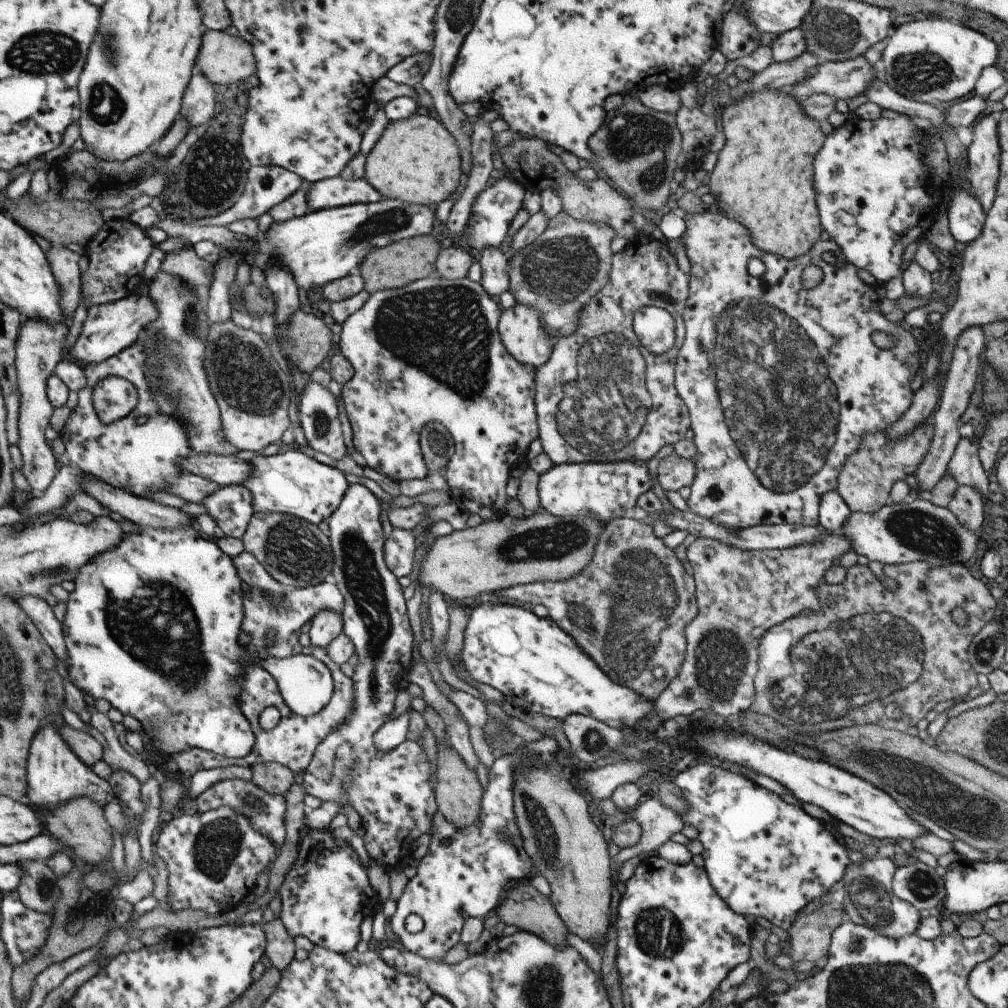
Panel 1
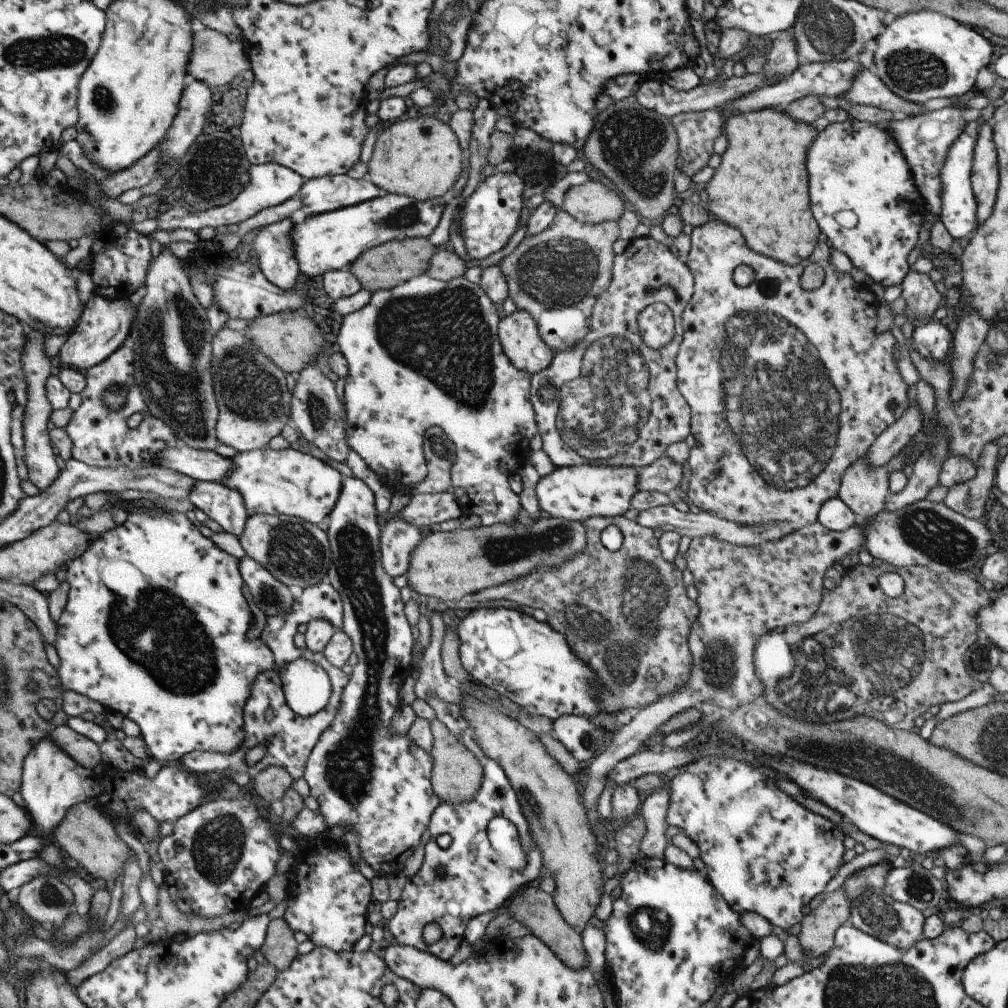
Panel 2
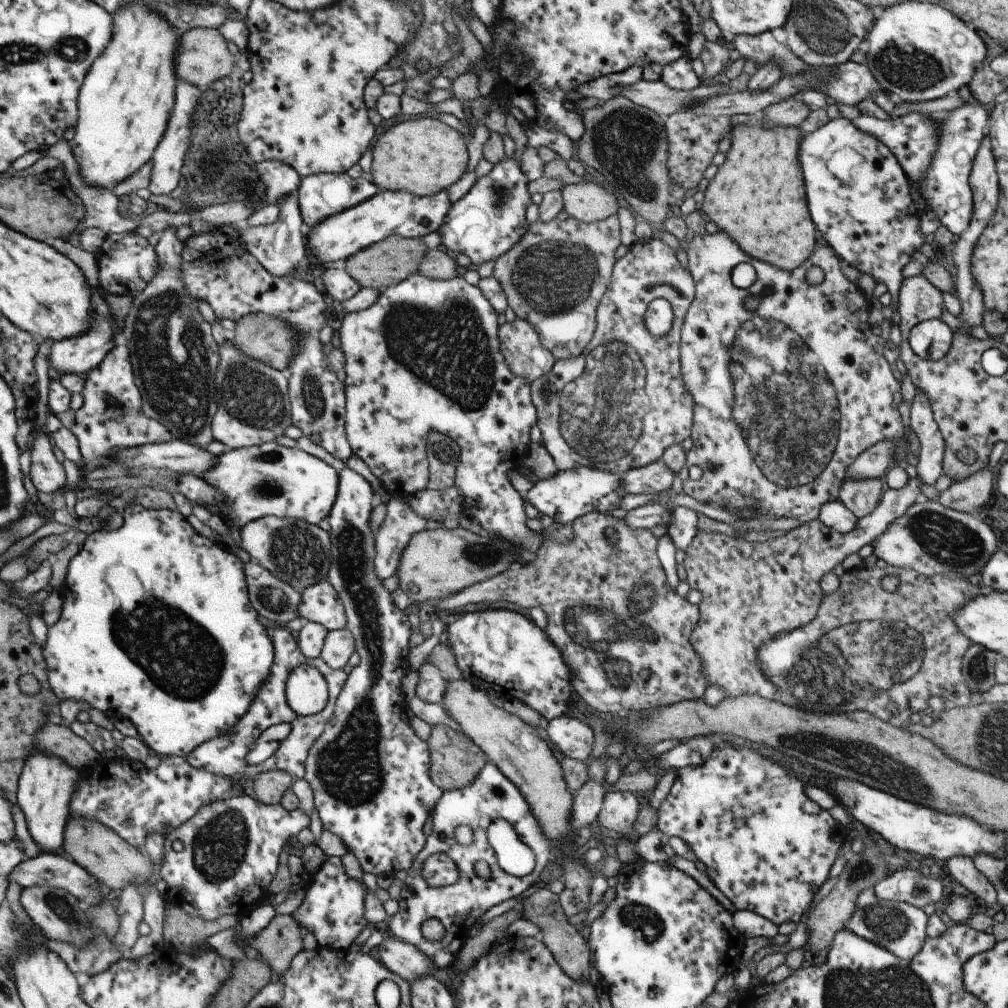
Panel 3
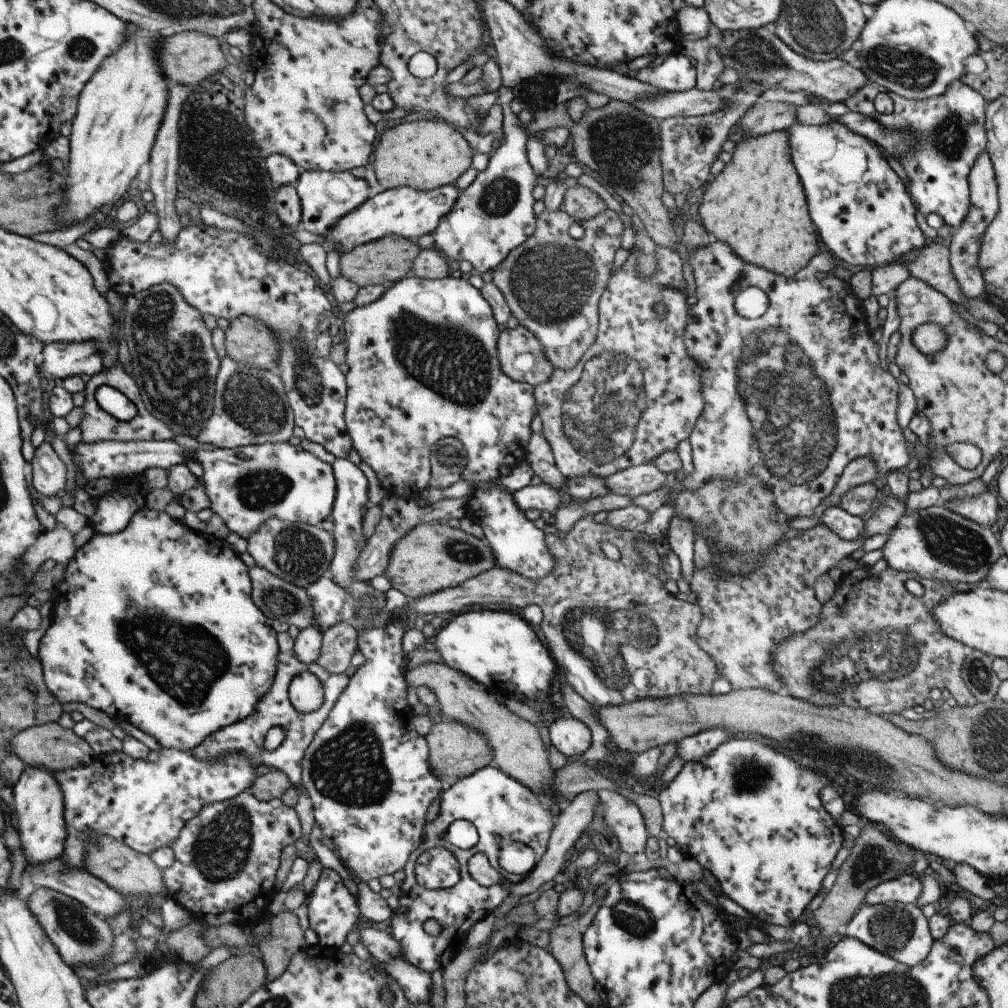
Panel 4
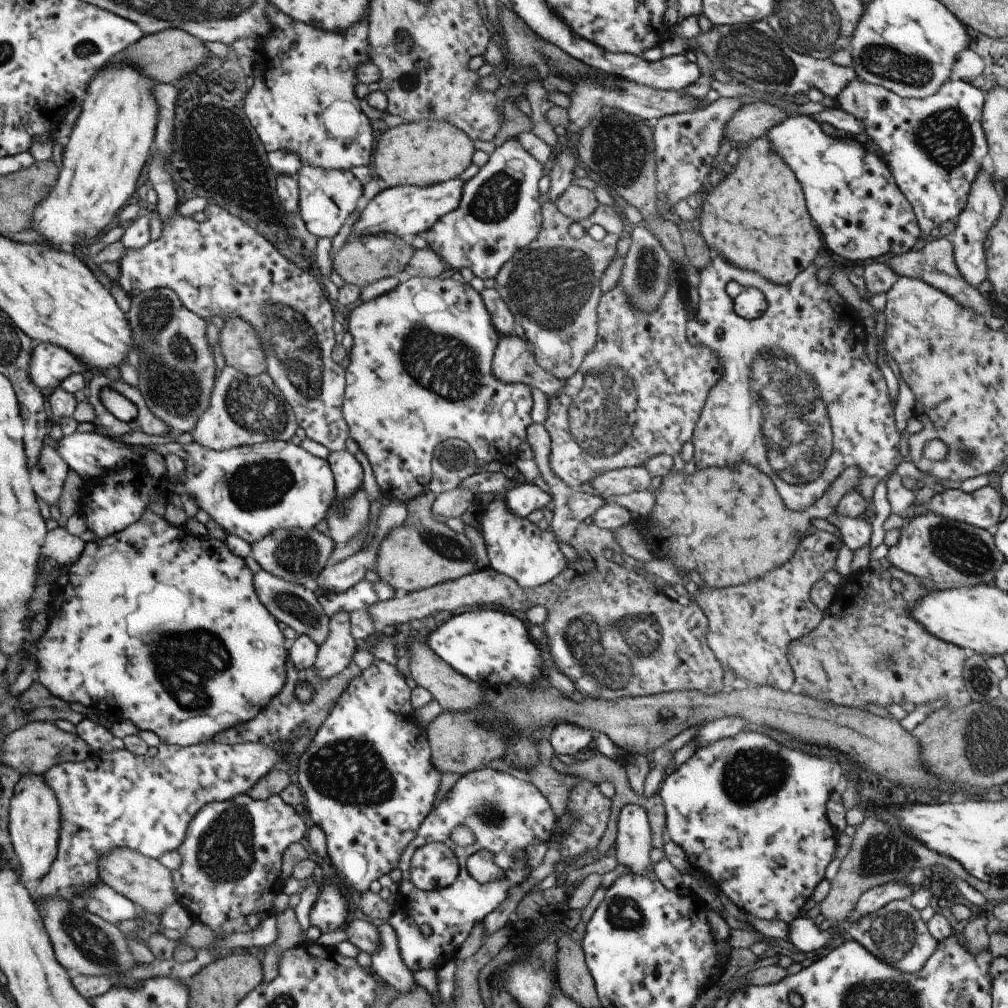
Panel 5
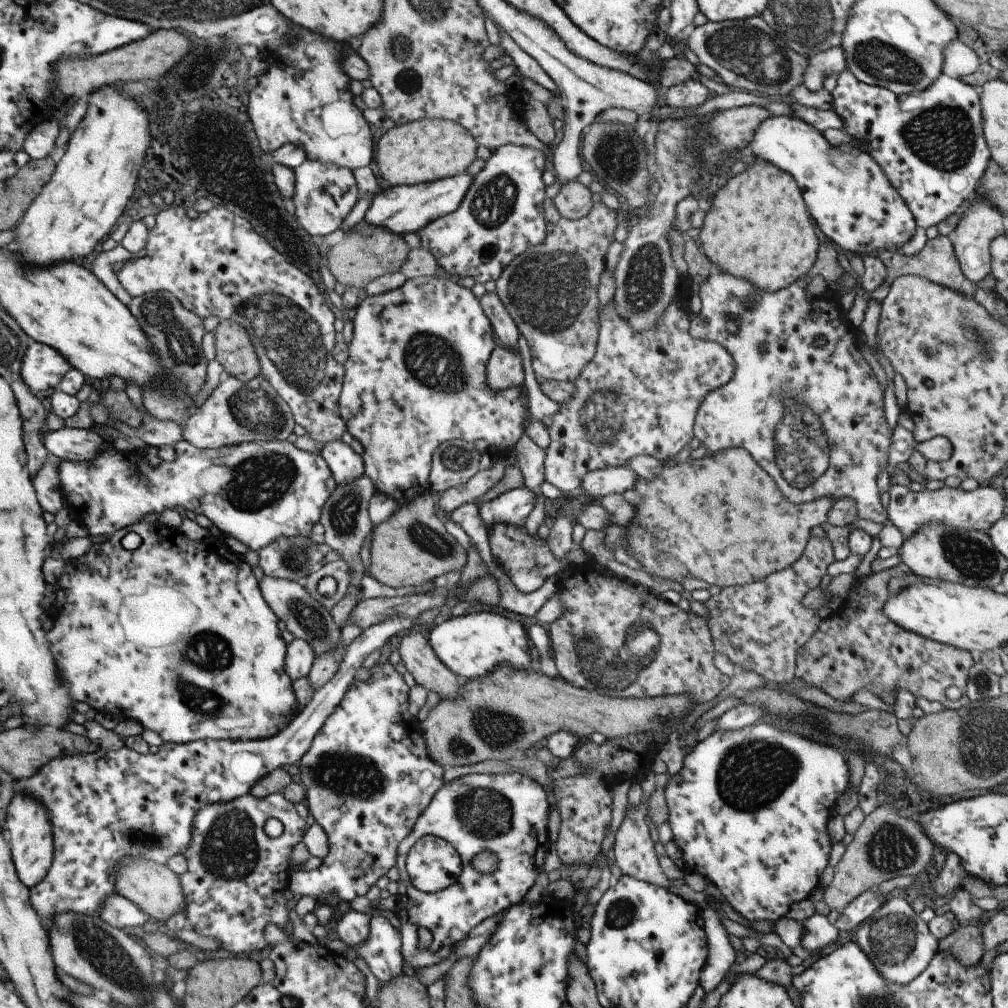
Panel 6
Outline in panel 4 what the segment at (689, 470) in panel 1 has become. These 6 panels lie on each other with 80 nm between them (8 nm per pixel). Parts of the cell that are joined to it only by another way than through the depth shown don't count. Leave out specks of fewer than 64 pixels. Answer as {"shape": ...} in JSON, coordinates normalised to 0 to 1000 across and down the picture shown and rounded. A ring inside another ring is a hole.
{"shape":[[[646,458],[612,467],[600,473],[600,480],[606,489],[628,494],[656,484],[660,471]]]}

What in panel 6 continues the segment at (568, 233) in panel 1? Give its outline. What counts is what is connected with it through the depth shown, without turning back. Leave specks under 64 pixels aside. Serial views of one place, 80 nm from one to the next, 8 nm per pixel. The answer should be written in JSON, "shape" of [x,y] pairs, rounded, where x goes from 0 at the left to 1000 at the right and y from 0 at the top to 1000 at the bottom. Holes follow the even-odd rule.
{"shape":[[[541,196],[538,202],[542,225],[541,238],[535,244],[509,256],[491,278],[491,291],[525,345],[527,364],[535,383],[540,377],[570,378],[590,351],[593,333],[594,273],[599,268],[599,254],[612,224],[611,210],[604,208],[598,200],[587,202],[584,211],[570,219],[557,216],[547,196]]]}

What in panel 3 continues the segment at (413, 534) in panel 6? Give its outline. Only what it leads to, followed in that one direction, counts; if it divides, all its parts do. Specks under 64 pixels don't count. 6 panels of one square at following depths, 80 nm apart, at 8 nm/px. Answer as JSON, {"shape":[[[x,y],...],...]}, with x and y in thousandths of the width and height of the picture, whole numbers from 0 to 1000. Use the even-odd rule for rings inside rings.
{"shape":[[[441,523],[419,525],[400,545],[393,570],[396,581],[408,596],[432,597],[474,577],[493,571],[503,564],[515,563],[514,544],[490,530],[470,530],[463,525]]]}

